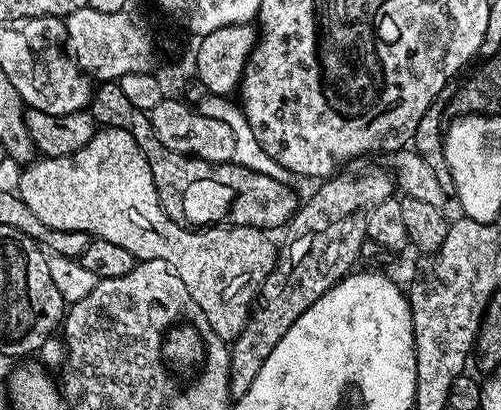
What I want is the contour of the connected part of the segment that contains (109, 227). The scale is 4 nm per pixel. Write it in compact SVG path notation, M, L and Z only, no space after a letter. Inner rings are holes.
M101 127L82 146L69 156L44 156L25 163L20 169L18 194L30 211L48 228L87 232L89 237L114 242L126 246L137 261L161 260L172 267L172 271L182 278L190 298L198 302L202 314L206 314L208 327L225 342L238 338L248 320L249 311L260 291L260 283L276 269L278 244L271 240L267 231L247 228L241 224L235 226L204 226L199 230L174 222L166 214L158 198L156 176L150 174L150 162L142 154L138 142L125 128Z

